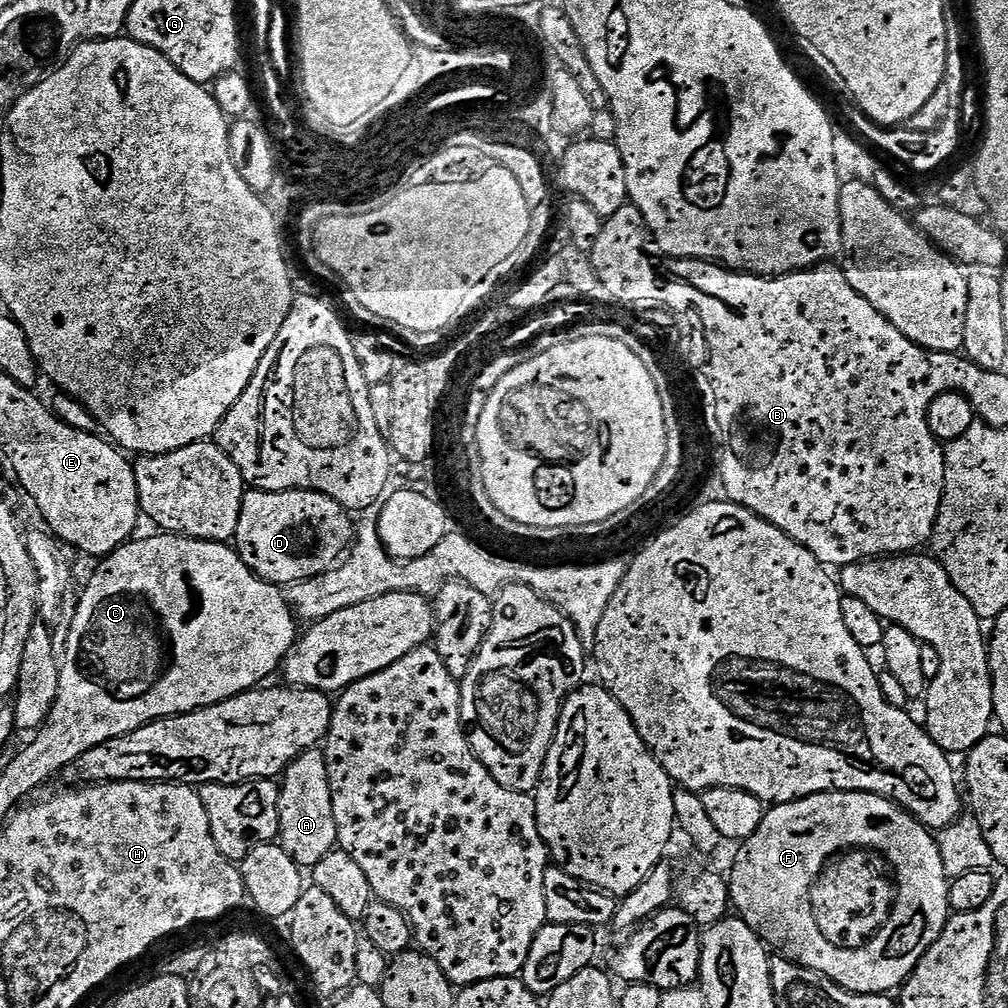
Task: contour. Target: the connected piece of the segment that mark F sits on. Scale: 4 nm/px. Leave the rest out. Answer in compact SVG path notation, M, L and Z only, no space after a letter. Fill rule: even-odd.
M819 792L789 804L769 807L755 836L741 843L739 848L740 853L736 856L736 865L732 868L732 876L730 875L730 900L735 911L736 908L740 911L737 912L739 919L745 920L748 925L755 928L773 949L776 947L780 951L777 953L783 954L801 968L821 972L848 992L857 992L863 996L895 993L911 976L920 959L928 953L929 946L936 943L936 939L943 934L944 927L950 919L950 877L944 869L937 837L911 812L904 811L900 805L884 796L876 796L872 792Z

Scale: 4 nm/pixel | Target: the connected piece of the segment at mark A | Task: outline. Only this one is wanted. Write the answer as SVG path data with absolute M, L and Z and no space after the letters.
M309 750L302 753L283 773L278 840L295 864L304 870L315 868L322 858L326 858L326 854L337 847L334 806L330 798L330 782L323 751Z

